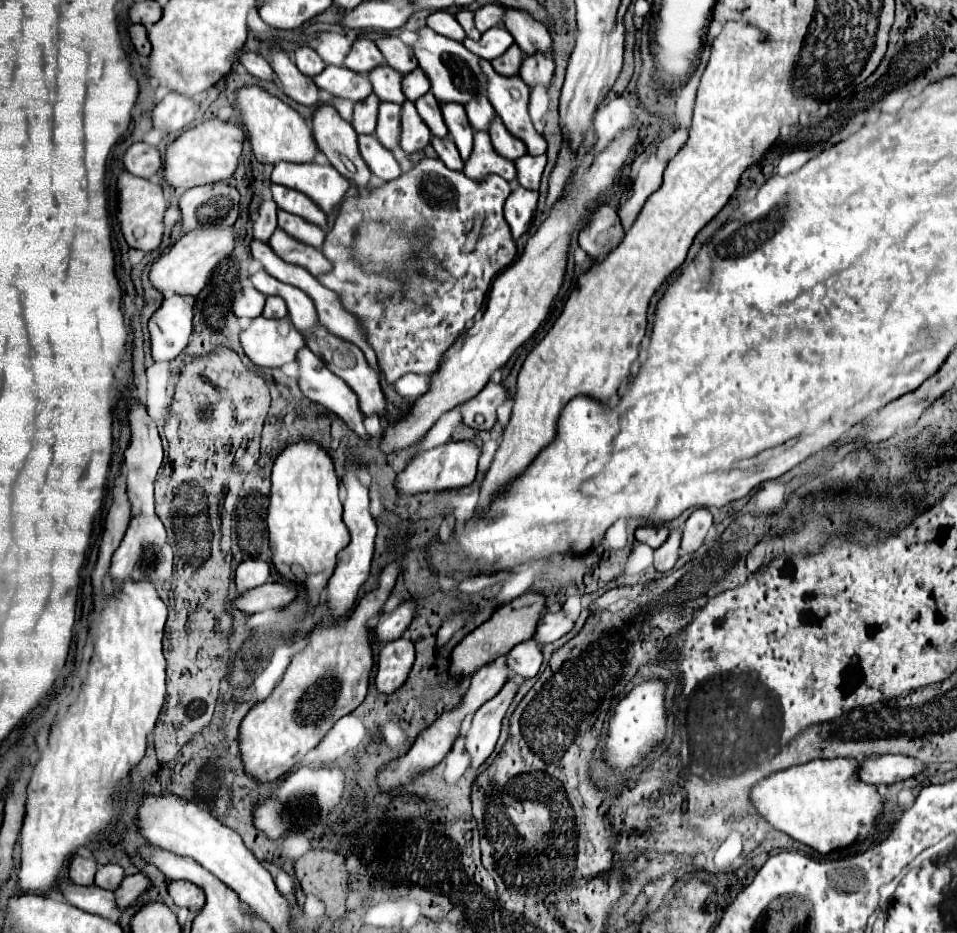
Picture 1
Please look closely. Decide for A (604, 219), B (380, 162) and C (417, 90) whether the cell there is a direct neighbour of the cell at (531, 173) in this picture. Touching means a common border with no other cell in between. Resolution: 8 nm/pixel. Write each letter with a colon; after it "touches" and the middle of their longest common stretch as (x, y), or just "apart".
A: apart
B: apart
C: apart

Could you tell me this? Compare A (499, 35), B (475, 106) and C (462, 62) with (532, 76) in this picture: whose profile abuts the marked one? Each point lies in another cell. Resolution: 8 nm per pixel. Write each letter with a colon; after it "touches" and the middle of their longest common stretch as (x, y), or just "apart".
A: apart
B: apart
C: apart

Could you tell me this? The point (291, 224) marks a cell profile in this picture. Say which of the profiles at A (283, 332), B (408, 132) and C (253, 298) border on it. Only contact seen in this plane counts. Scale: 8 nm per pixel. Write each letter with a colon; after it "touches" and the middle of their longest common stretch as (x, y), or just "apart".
A: apart
B: apart
C: apart

